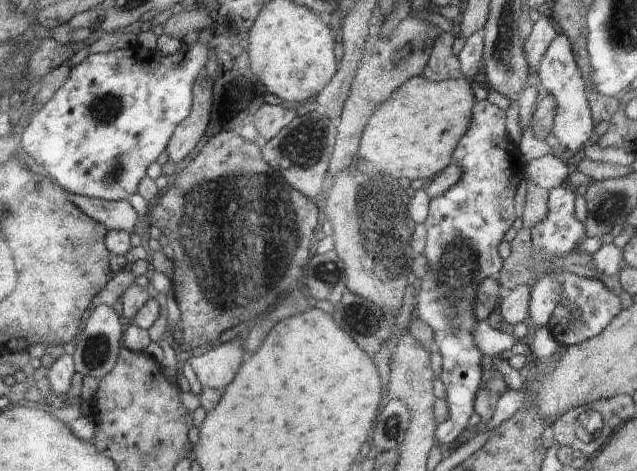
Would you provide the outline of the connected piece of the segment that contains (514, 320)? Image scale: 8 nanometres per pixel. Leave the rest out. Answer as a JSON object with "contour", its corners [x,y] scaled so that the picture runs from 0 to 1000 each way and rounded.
{"contour":[[[835,597],[790,622],[783,645],[790,688],[808,690],[815,684],[830,684],[834,620]]]}

